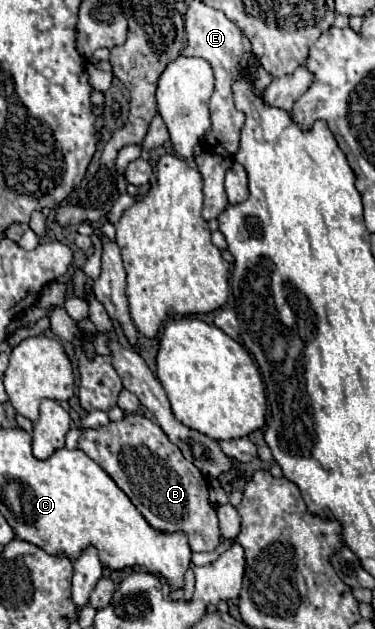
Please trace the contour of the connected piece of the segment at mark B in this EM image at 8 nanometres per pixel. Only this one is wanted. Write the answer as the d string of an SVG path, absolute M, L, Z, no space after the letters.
M125 414L125 418L119 422L109 422L101 428L85 428L79 436L79 448L115 480L115 484L129 496L129 500L153 528L161 532L183 530L189 536L193 552L209 552L221 544L219 522L215 508L209 504L205 476L201 476L201 472L197 472L197 468L193 468L193 464L181 456L181 450L165 436L165 432L161 432L157 422L143 414Z

